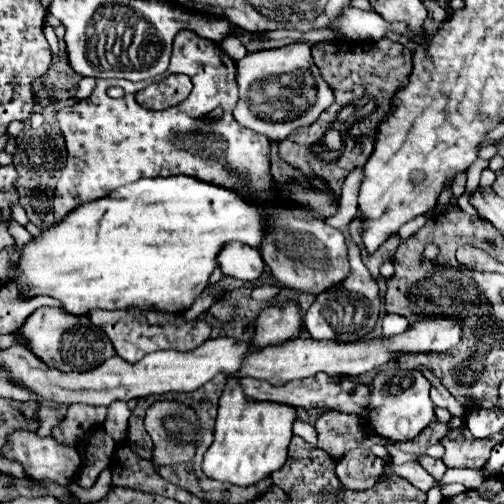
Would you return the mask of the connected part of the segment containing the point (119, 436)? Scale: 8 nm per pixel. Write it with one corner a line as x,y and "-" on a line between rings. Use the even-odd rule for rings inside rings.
114,402
108,406
108,416
104,420
104,430
116,444
122,444
126,438
128,430
128,420
130,420
130,408
126,402

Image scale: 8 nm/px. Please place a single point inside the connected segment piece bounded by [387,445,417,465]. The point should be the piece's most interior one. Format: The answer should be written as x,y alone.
399,457

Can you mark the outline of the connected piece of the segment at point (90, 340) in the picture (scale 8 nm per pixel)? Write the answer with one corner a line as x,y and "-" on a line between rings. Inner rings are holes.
38,308
32,316
26,318
22,334
26,336
26,340
30,342
30,350
38,358
46,360
46,364
62,372
84,372
88,368
96,368
98,364
102,364
102,360
108,360
116,354
110,338
104,332
96,330
96,326
92,326
86,316
70,316
68,312
58,308

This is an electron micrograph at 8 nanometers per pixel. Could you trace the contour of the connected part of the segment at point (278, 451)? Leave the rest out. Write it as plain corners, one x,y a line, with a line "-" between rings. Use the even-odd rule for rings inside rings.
228,376
226,388
220,396
220,408
214,428
214,442
204,454
202,470
208,478
248,486
278,470
286,460
286,448
292,438
292,424
296,408
288,404
258,402
244,396
240,376

